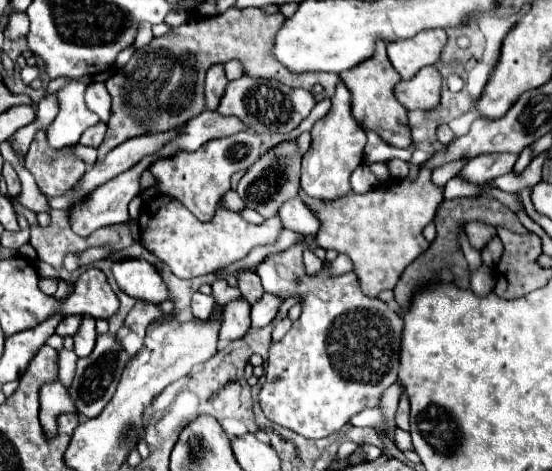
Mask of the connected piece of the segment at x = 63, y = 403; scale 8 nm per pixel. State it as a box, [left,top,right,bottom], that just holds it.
[39,381,75,435]

